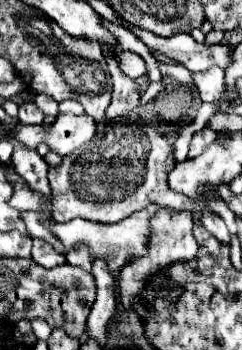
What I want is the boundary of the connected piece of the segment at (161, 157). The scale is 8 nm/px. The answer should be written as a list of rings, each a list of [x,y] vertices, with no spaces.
[[[153,129],[153,155],[149,155],[143,175],[113,175],[115,181],[107,181],[107,175],[83,175],[77,171],[77,167],[79,167],[77,159],[71,159],[67,155],[59,165],[59,175],[55,175],[55,167],[49,169],[53,219],[59,223],[67,223],[75,217],[99,223],[119,223],[131,213],[141,211],[151,203],[171,209],[189,209],[191,213],[199,211],[195,203],[191,203],[185,195],[169,189],[167,175],[175,167],[175,157],[173,157],[173,145],[165,139],[161,131]]]

